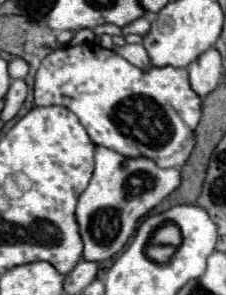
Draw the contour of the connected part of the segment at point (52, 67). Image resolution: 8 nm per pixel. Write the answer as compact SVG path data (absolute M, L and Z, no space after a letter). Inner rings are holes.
M96 44L60 46L54 52L50 52L42 60L42 64L40 64L38 72L36 72L36 96L34 96L34 102L36 102L36 106L54 106L54 104L66 106L68 110L72 110L78 116L78 120L86 128L86 132L88 132L88 136L90 136L90 140L92 140L94 146L104 146L104 148L114 150L114 152L118 152L118 154L122 154L126 158L140 158L140 156L144 156L144 158L154 160L160 168L180 168L188 160L188 156L192 152L192 146L194 146L194 130L196 130L196 126L200 122L200 98L192 92L192 88L188 84L188 72L186 72L186 68L152 68L148 74L142 74L140 68L128 64L114 50L106 50L106 48L100 48Z

